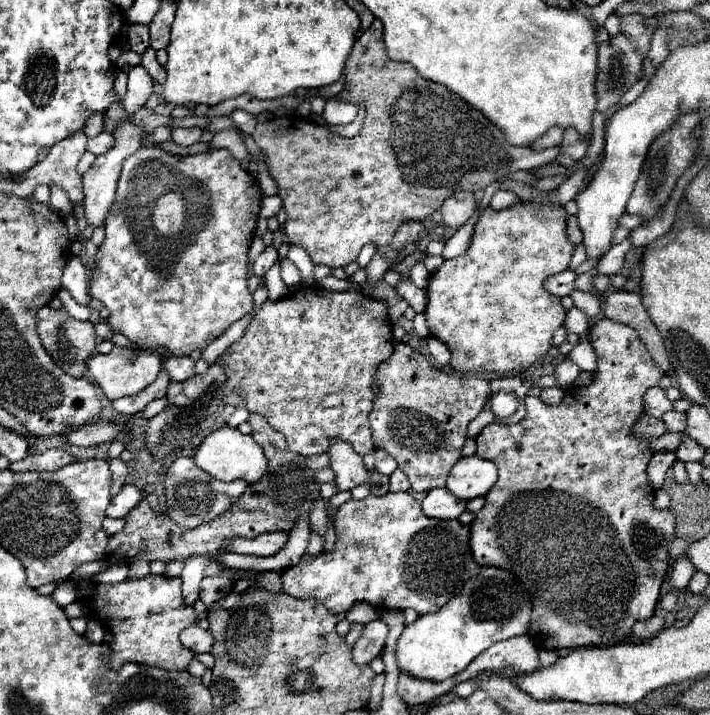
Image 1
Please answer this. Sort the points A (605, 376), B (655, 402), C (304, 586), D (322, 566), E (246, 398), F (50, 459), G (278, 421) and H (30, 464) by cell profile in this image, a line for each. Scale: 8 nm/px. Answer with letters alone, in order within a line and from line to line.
A
B
C D
E G
F H

